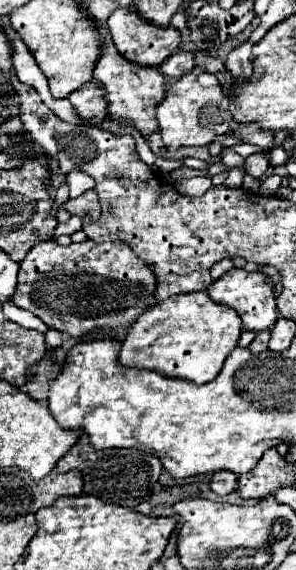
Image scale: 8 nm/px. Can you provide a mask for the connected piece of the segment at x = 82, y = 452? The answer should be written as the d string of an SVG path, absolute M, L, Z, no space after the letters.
M81 435L79 441L59 459L57 467L59 473L67 473L71 469L79 469L83 473L83 493L95 495L103 501L117 503L123 507L135 509L141 501L147 501L153 485L157 483L163 465L157 457L143 453L139 449L93 449L89 445L87 435Z

